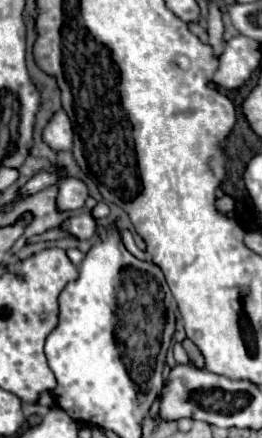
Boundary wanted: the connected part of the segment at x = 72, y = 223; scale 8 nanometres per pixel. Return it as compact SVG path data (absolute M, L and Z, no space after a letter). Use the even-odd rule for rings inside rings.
M86 211L86 213L80 213L76 217L70 217L66 219L62 225L60 225L64 231L68 231L70 235L74 235L76 239L90 239L94 229L96 229L96 221L94 217Z

